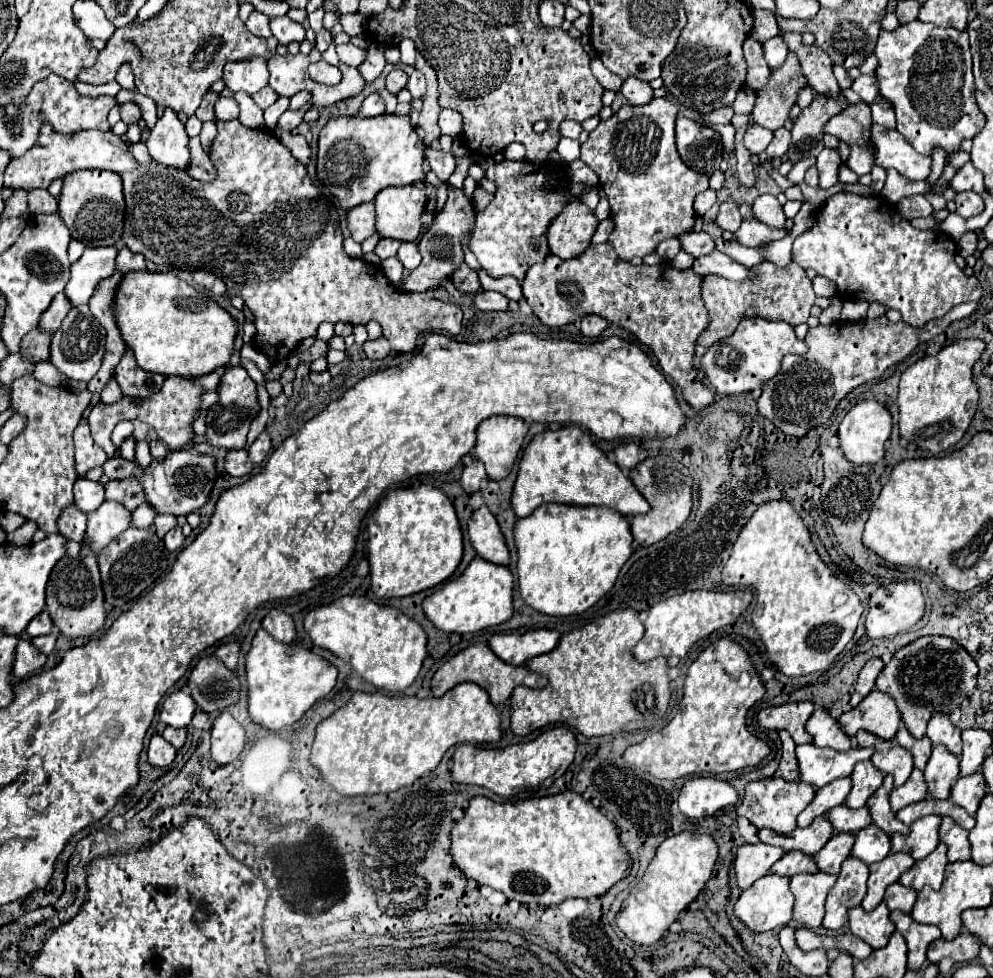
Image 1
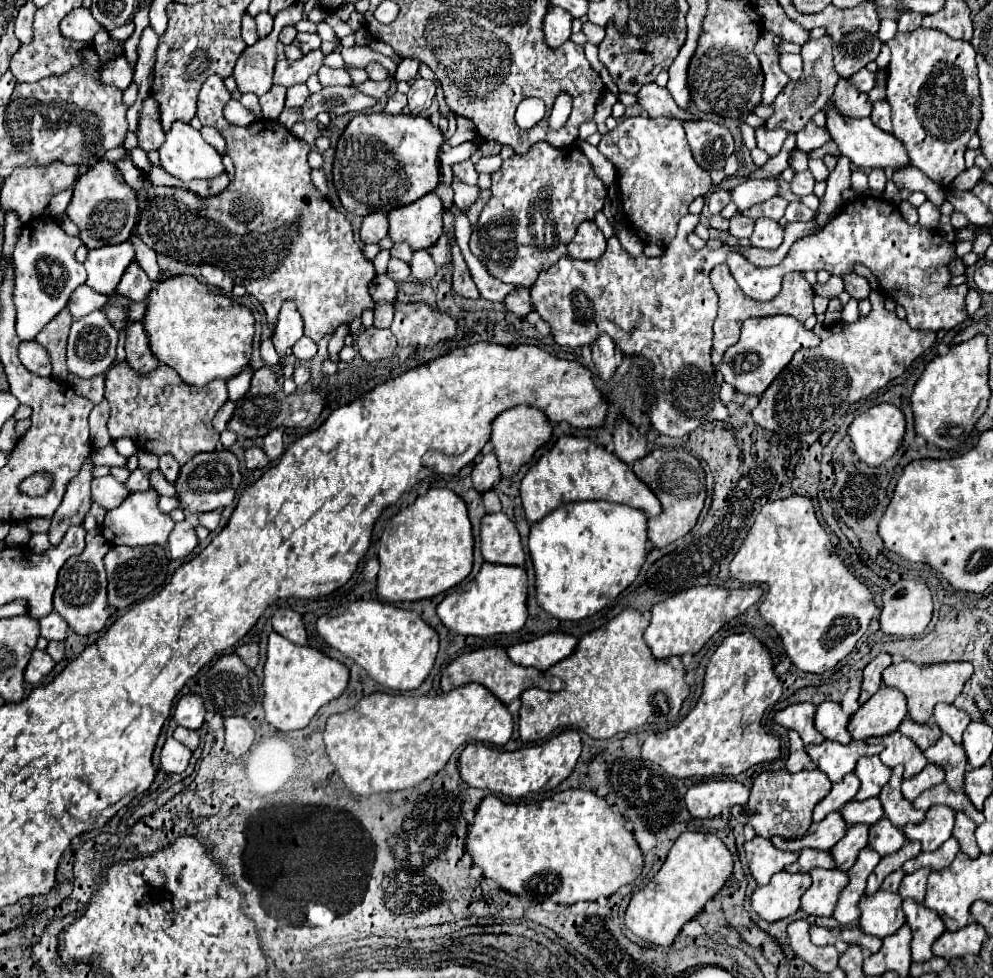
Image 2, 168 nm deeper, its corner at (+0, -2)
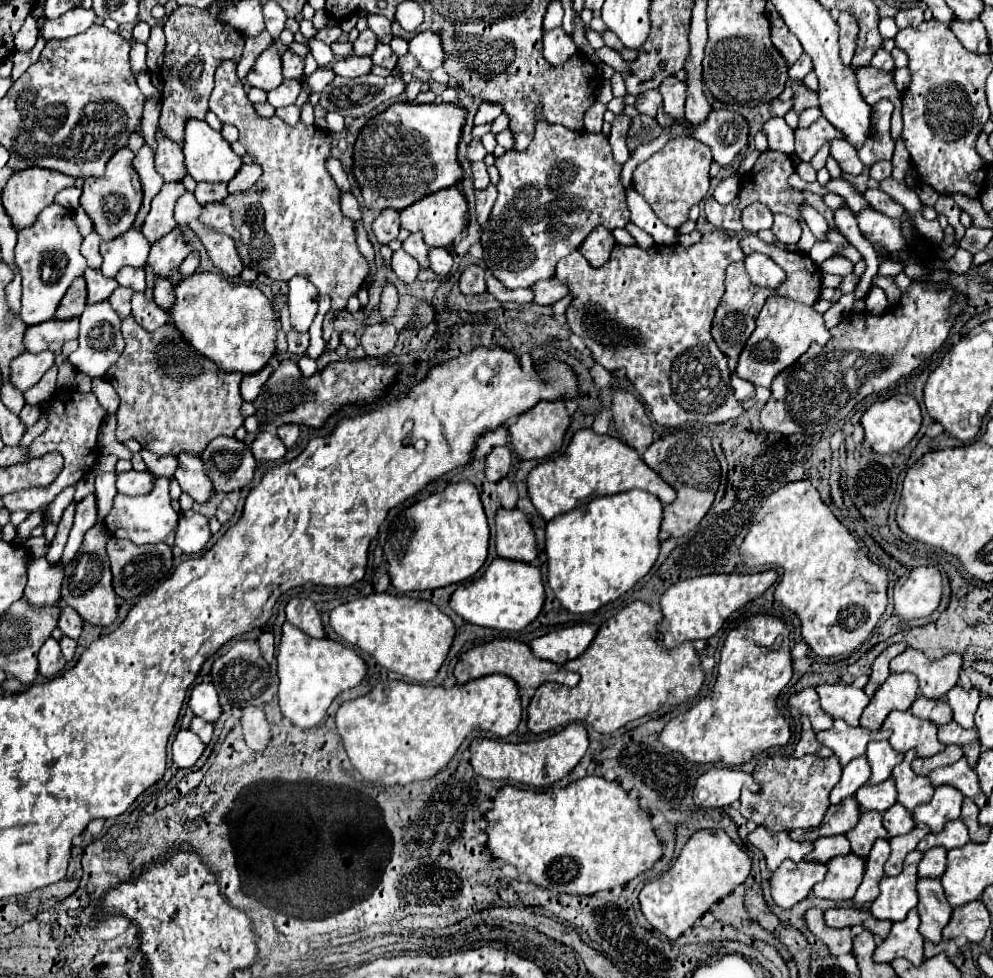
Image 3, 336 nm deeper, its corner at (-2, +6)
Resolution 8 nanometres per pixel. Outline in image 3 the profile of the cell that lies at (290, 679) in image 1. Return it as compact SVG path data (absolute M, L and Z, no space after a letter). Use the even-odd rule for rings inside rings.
M289 622L283 624L279 654L277 654L277 676L279 676L279 690L277 700L281 714L291 720L295 726L313 728L325 716L333 698L349 688L355 688L367 672L365 662L341 642L333 642L329 638L315 640L303 634L299 628L291 626Z

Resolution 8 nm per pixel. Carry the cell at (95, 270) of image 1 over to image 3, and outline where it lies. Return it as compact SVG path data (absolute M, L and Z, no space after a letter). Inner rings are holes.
M129 230L111 242L101 242L101 272L107 278L115 278L115 274L123 266L143 266L149 256L149 242L139 230Z

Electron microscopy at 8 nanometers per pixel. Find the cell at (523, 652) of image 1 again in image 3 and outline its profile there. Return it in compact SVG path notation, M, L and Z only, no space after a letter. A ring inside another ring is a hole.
M575 624L565 626L559 630L553 630L541 638L535 638L529 642L529 648L533 656L541 660L549 660L555 664L563 664L567 660L573 660L581 656L591 640L595 638L597 626L595 624Z

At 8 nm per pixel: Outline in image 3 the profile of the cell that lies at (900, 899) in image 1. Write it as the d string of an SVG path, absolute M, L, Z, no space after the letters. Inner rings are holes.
M941 846L927 850L923 854L923 860L919 862L917 876L919 878L941 878L943 870L945 870L945 856L947 856L947 852Z

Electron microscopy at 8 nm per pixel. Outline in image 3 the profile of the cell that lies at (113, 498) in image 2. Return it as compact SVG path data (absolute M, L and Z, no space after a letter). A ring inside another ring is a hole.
M137 470L117 472L115 486L117 486L117 492L119 494L141 496L141 494L147 494L147 490L151 490L153 476L151 474L145 474L145 472L137 472Z

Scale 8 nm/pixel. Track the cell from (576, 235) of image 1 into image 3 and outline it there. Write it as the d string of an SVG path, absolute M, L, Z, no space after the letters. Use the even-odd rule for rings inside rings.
M595 226L579 246L579 252L591 262L591 266L601 266L601 262L607 262L607 258L611 256L613 246L613 234L605 226Z

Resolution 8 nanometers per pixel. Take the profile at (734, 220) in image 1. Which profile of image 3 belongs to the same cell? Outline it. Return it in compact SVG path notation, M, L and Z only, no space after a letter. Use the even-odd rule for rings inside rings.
M751 204L751 206L747 206L743 210L741 224L743 224L743 228L747 232L755 234L755 232L759 232L763 228L769 228L771 226L771 218L773 218L773 214L771 214L771 210L767 210L767 206Z

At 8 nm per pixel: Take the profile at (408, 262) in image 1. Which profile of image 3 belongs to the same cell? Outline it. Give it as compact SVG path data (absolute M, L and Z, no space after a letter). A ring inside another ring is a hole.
M431 248L429 250L429 262L431 262L431 270L439 276L439 278L445 278L451 268L453 268L453 258L449 254L447 248Z

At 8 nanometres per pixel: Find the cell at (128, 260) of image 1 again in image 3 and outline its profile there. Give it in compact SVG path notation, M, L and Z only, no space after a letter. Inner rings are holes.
M125 266L123 270L119 270L119 274L115 276L115 280L119 282L119 286L127 286L135 292L145 292L147 282L145 282L145 270L143 268L133 268L133 266Z

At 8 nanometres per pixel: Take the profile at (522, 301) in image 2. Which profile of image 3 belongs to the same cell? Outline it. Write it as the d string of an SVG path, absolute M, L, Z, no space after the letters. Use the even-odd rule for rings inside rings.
M553 278L537 282L531 290L533 290L533 294L535 294L535 296L533 296L533 302L535 302L535 304L541 304L541 306L555 304L557 300L561 300L561 298L567 296L567 286L563 286L561 282L555 282Z

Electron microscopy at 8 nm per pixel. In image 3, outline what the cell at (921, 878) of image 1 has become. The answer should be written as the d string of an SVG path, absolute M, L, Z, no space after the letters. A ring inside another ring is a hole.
M953 820L953 822L947 822L947 826L943 828L943 832L939 834L927 834L917 850L919 852L927 852L929 848L935 848L935 846L943 846L945 850L953 850L953 848L959 848L963 844L969 842L969 834L967 834L967 826L961 822L961 820Z

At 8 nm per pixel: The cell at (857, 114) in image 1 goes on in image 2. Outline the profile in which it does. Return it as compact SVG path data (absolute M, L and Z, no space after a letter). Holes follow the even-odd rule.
M809 122L803 130L797 132L797 148L803 150L803 152L809 152L809 150L815 150L819 146L823 146L827 140L829 140L829 132L815 126L815 122Z

